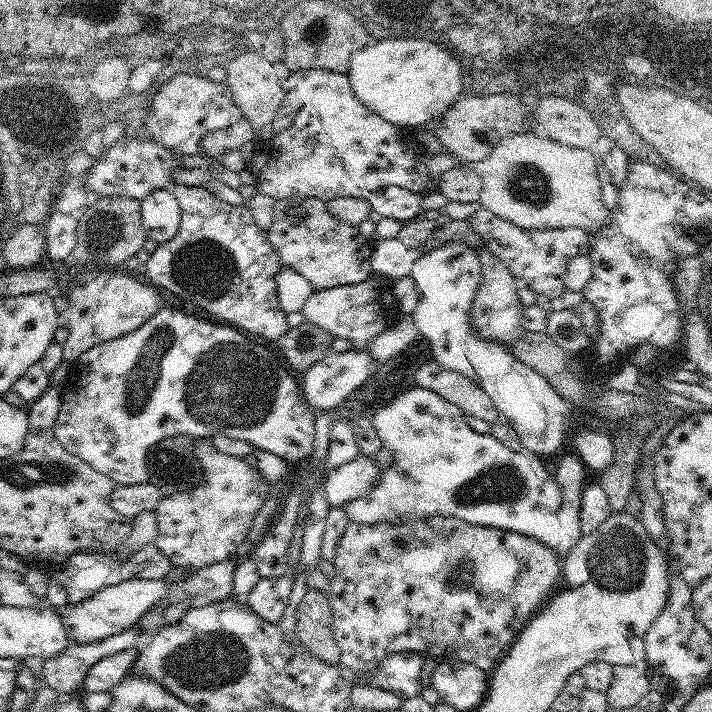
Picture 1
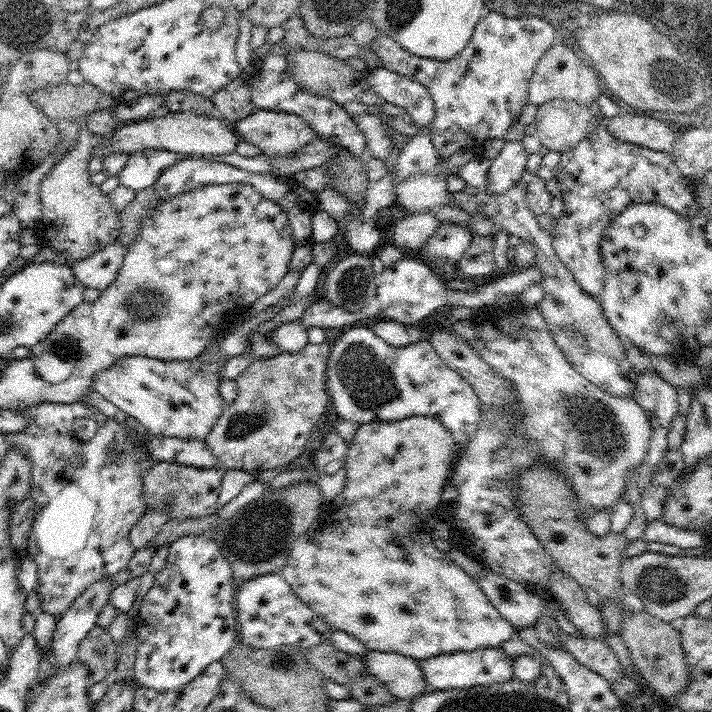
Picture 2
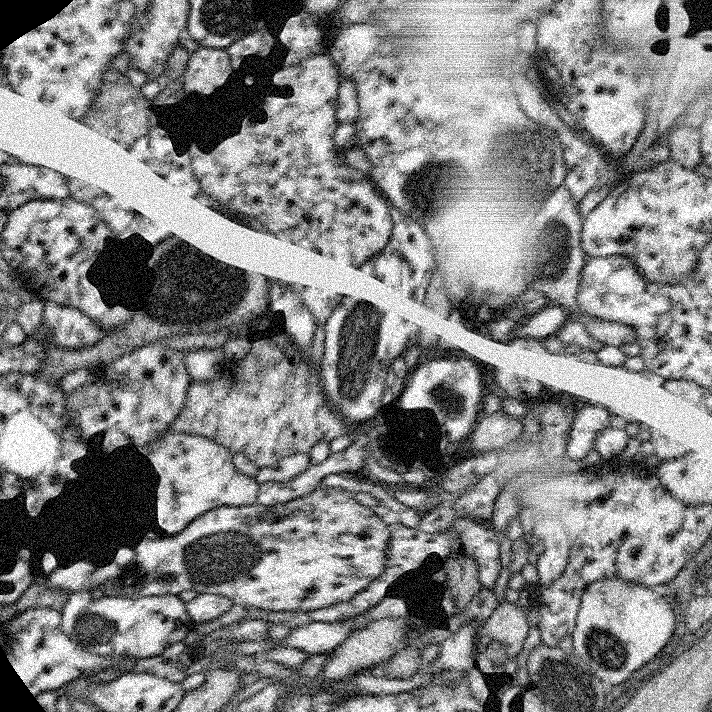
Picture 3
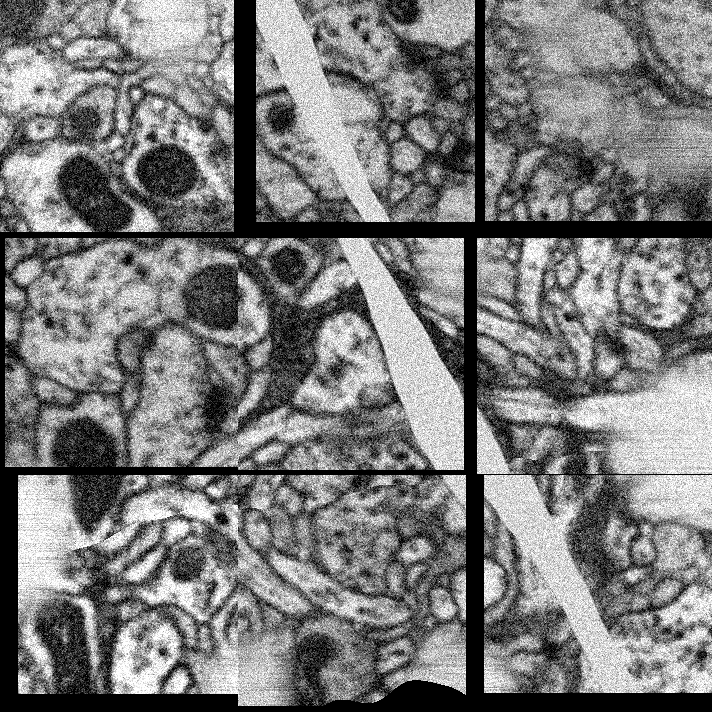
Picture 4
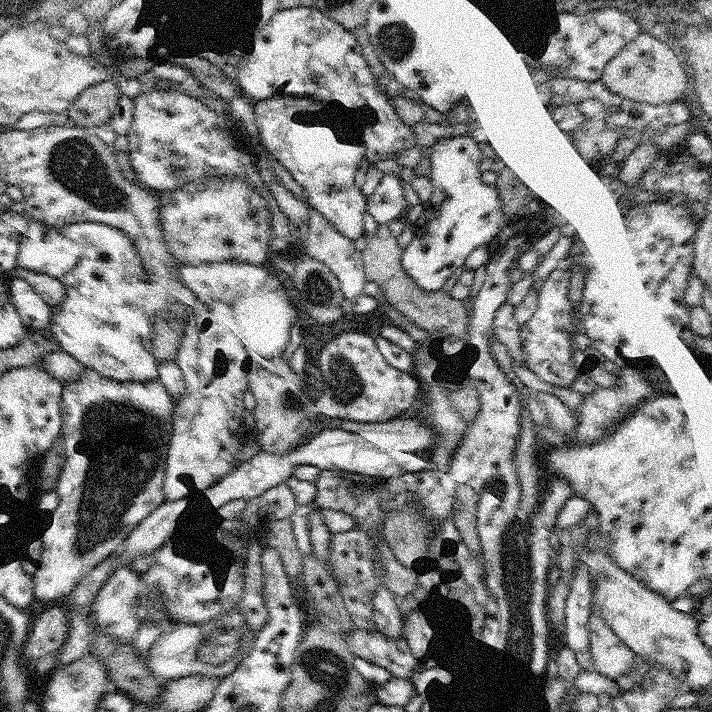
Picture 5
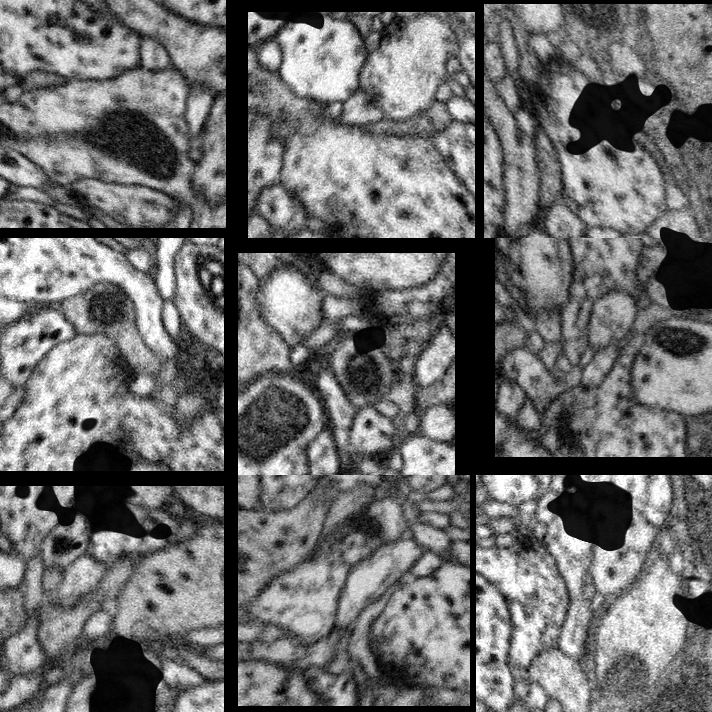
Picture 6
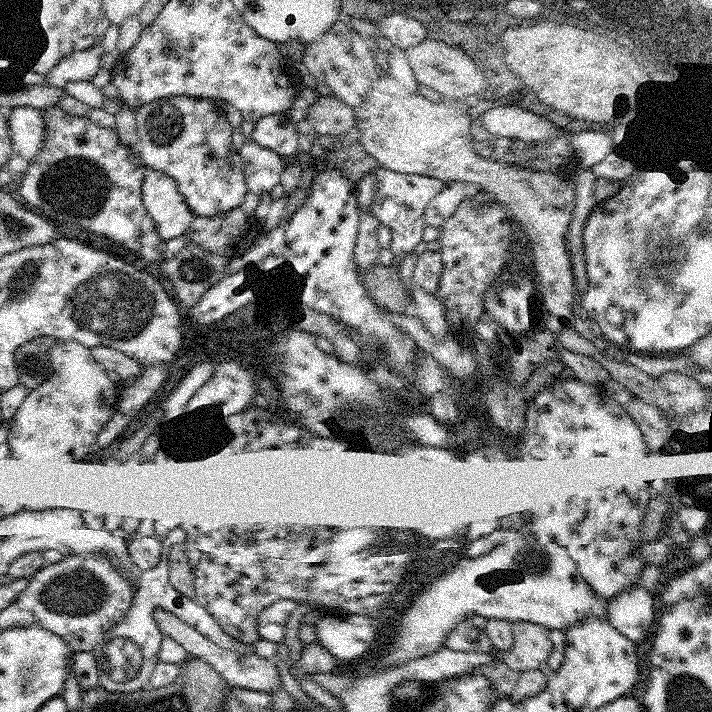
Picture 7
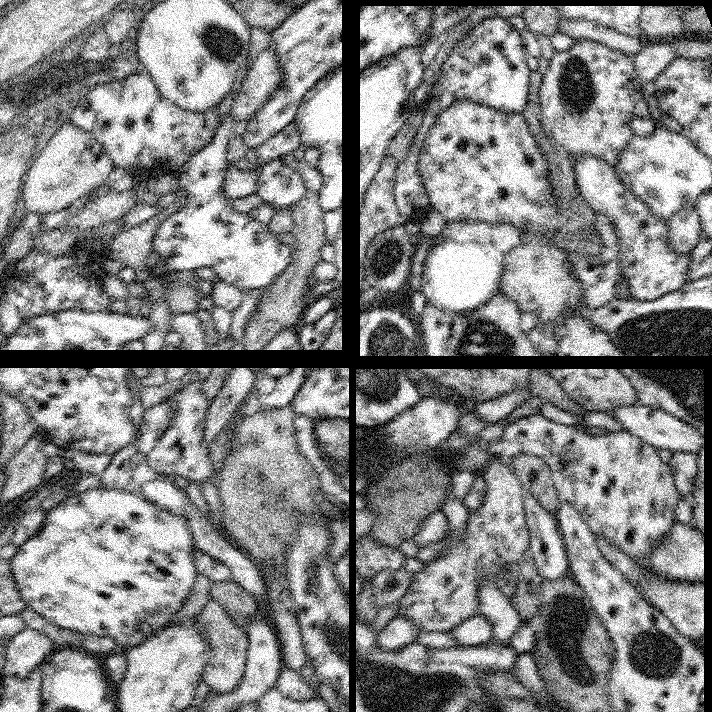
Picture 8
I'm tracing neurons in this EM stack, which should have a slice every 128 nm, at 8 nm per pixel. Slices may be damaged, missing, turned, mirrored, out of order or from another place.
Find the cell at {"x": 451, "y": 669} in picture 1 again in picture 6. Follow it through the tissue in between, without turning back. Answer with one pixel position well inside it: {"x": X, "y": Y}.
{"x": 6, "y": 570}

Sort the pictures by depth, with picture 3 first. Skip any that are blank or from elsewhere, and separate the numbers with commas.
3, 2, 6, 8, 5, 4, 7, 1

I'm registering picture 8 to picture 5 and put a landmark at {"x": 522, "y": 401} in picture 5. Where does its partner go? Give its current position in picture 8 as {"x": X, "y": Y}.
{"x": 214, "y": 448}

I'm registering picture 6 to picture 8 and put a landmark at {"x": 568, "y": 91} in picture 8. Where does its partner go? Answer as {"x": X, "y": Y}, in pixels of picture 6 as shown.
{"x": 416, "y": 81}

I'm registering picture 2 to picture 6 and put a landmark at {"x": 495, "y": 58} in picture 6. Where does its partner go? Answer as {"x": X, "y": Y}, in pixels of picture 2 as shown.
{"x": 100, "y": 129}

